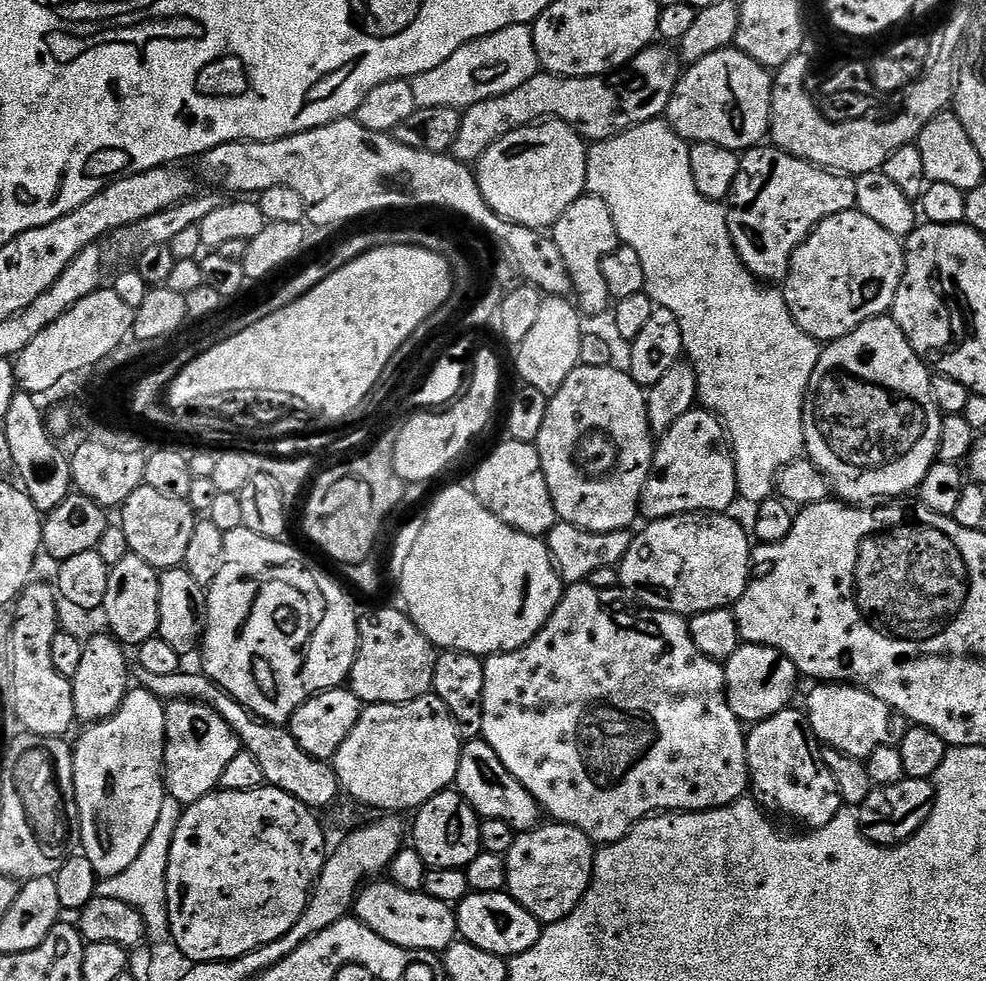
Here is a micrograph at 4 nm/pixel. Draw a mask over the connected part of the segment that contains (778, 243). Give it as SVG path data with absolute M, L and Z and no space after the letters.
M764 147L747 149L740 156L738 174L726 201L728 229L736 253L740 255L740 261L750 270L750 274L761 282L780 282L788 275L794 250L822 221L834 214L850 212L856 208L858 186L853 177L794 158L781 148Z

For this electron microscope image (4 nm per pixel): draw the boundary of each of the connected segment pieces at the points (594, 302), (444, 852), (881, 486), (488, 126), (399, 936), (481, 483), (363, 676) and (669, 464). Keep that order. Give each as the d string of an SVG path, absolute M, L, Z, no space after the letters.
M591 194L579 196L570 202L570 206L566 206L566 214L562 214L562 218L558 218L558 222L552 225L550 235L568 271L572 283L571 295L576 307L585 317L600 316L604 311L605 315L609 311L612 295L610 290L606 290L606 282L602 279L602 262L606 254L621 245L610 206L606 206L602 198Z
M455 790L439 792L430 798L415 813L416 825L410 828L410 844L422 858L422 862L433 868L467 869L480 851L480 821L473 808Z
M888 314L876 316L873 320L862 322L862 326L858 326L854 331L842 338L831 341L821 351L818 358L818 366L814 366L814 374L810 378L810 386L804 399L804 451L807 459L814 461L820 467L820 472L828 480L831 491L843 503L849 506L868 506L873 502L883 501L885 498L904 498L900 496L906 495L907 492L915 493L919 489L922 478L926 478L926 470L930 470L930 466L937 461L938 438L944 421L940 407L934 402L932 378L933 373L928 365L913 350L906 338L906 334L902 334L900 327L896 325L891 315Z
M656 47L642 49L629 64L607 76L562 77L541 71L504 96L486 98L486 102L463 109L450 155L463 164L475 165L494 142L545 118L568 124L588 142L608 140L642 122L661 119L668 111L682 68L675 55Z
M387 878L365 883L356 897L354 916L366 926L370 926L370 930L374 930L378 938L394 946L402 946L413 954L421 952L442 954L458 936L453 905L438 902L438 898L428 895L423 890L418 892L402 890L402 886L393 884Z
M511 438L505 441L505 444L498 445L481 462L476 477L470 481L470 487L482 506L506 522L506 526L527 536L547 537L550 529L558 523L558 517L550 498L550 490L546 486L546 474L542 470L535 443L523 444Z
M376 608L359 617L360 641L350 687L361 705L409 704L432 692L437 649L414 626L407 611L397 608Z
M703 406L693 407L655 445L652 469L640 496L641 513L649 521L685 514L724 514L737 500L736 463L724 421Z

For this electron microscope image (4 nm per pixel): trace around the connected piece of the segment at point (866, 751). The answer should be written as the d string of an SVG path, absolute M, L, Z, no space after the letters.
M820 682L808 696L808 721L816 739L821 745L850 754L854 758L867 761L878 746L897 747L904 737L906 721L899 712L895 712L882 698L874 698L864 688L857 688L843 682Z

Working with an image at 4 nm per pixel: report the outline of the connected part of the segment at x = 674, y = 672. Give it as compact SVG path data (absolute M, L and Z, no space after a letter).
M587 582L565 587L564 597L560 599L560 604L554 610L554 614L546 621L543 630L530 643L513 652L497 652L496 655L487 657L484 660L486 686L484 687L484 713L482 714L483 740L494 750L494 754L498 754L502 766L506 766L506 770L510 770L510 774L514 774L514 778L518 778L518 782L522 782L522 786L526 786L526 790L530 790L530 794L538 801L541 809L547 815L548 812L552 815L549 817L553 821L562 824L573 824L573 826L585 832L593 842L600 846L615 844L623 836L628 835L635 824L640 823L642 820L647 820L653 814L663 814L666 812L705 812L711 808L721 808L741 799L747 793L744 791L749 791L750 788L748 759L746 758L746 728L742 721L734 714L734 710L730 710L730 706L728 705L728 693L724 683L724 668L717 661L706 658L706 654L702 654L702 650L698 650L698 646L694 646L694 638L690 638L688 620L685 617L673 612L656 612L652 608L633 606L627 599L624 599L625 601L620 600L619 595L621 596L621 593L616 588L598 590L593 584Z

